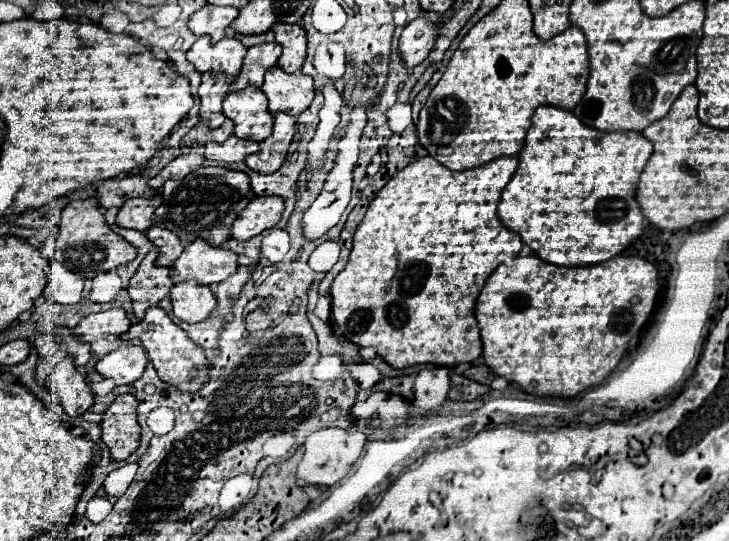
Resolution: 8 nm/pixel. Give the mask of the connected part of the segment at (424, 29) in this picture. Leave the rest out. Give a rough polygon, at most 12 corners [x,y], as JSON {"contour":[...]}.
{"contour":[[424,11],[404,27],[398,43],[406,67],[428,57],[440,25]]}

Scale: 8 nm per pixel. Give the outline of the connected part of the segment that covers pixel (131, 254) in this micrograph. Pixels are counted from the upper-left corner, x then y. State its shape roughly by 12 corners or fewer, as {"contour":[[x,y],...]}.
{"contour":[[96,199],[64,207],[54,259],[92,279],[136,257]]}

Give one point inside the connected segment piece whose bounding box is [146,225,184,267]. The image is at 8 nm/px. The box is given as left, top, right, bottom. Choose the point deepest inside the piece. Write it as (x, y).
(169, 247)

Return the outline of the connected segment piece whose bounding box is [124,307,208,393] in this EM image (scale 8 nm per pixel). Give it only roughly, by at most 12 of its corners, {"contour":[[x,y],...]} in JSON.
{"contour":[[150,307],[124,341],[142,341],[158,377],[182,393],[208,381],[204,349]]}

